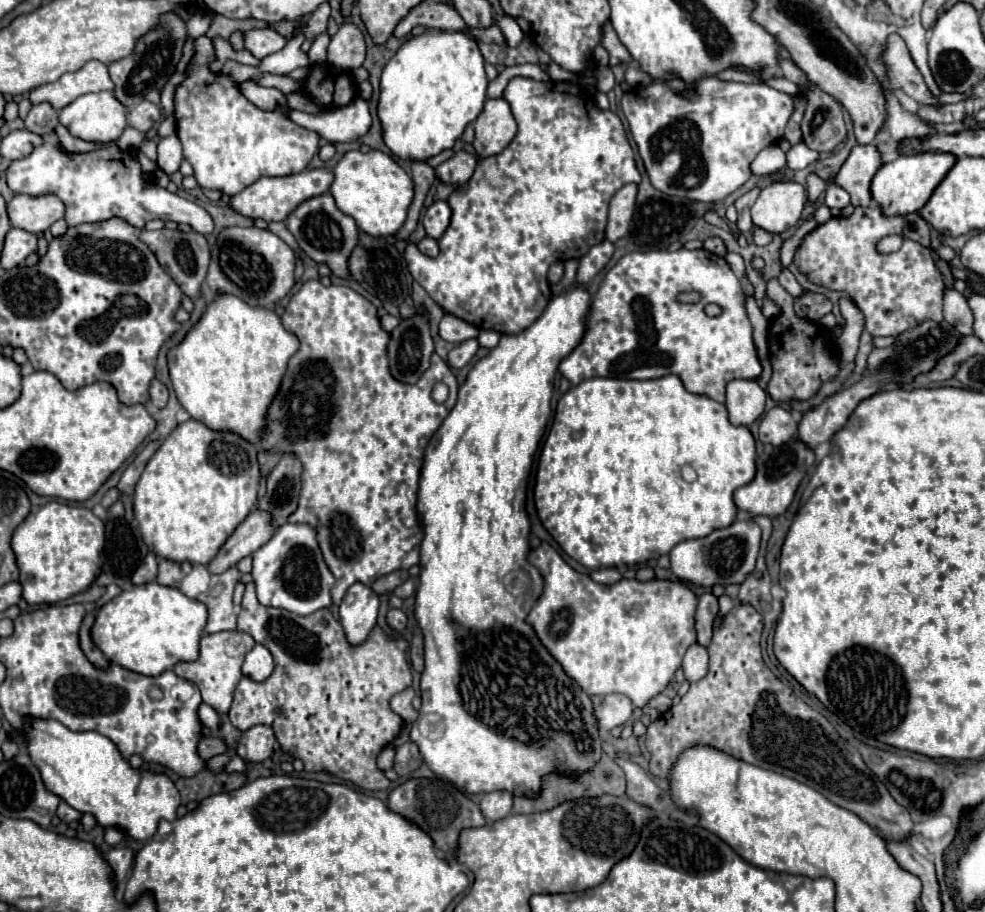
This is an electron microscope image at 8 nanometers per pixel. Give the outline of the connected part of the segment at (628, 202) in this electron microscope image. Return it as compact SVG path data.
M628 183L622 189L618 189L610 201L610 213L608 213L608 225L606 225L606 239L616 241L628 233L632 213L636 203L636 185Z

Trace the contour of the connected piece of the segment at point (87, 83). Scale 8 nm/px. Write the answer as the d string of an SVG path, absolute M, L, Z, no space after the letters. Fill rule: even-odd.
M88 61L80 71L64 73L54 83L44 83L40 87L34 87L28 93L28 99L32 105L46 101L54 109L62 109L84 93L104 91L104 89L114 89L112 79L108 77L108 67L100 61Z

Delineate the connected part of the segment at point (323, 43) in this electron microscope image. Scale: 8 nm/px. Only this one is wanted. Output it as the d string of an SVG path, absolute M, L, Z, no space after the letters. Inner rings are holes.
M322 33L318 39L314 39L312 49L308 51L308 59L310 59L312 67L326 63L326 47L328 47L328 43L330 43L328 33Z

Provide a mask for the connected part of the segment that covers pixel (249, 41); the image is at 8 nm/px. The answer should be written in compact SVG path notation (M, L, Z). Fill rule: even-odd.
M272 29L246 31L246 49L258 59L282 51L286 43L288 43L288 39Z

